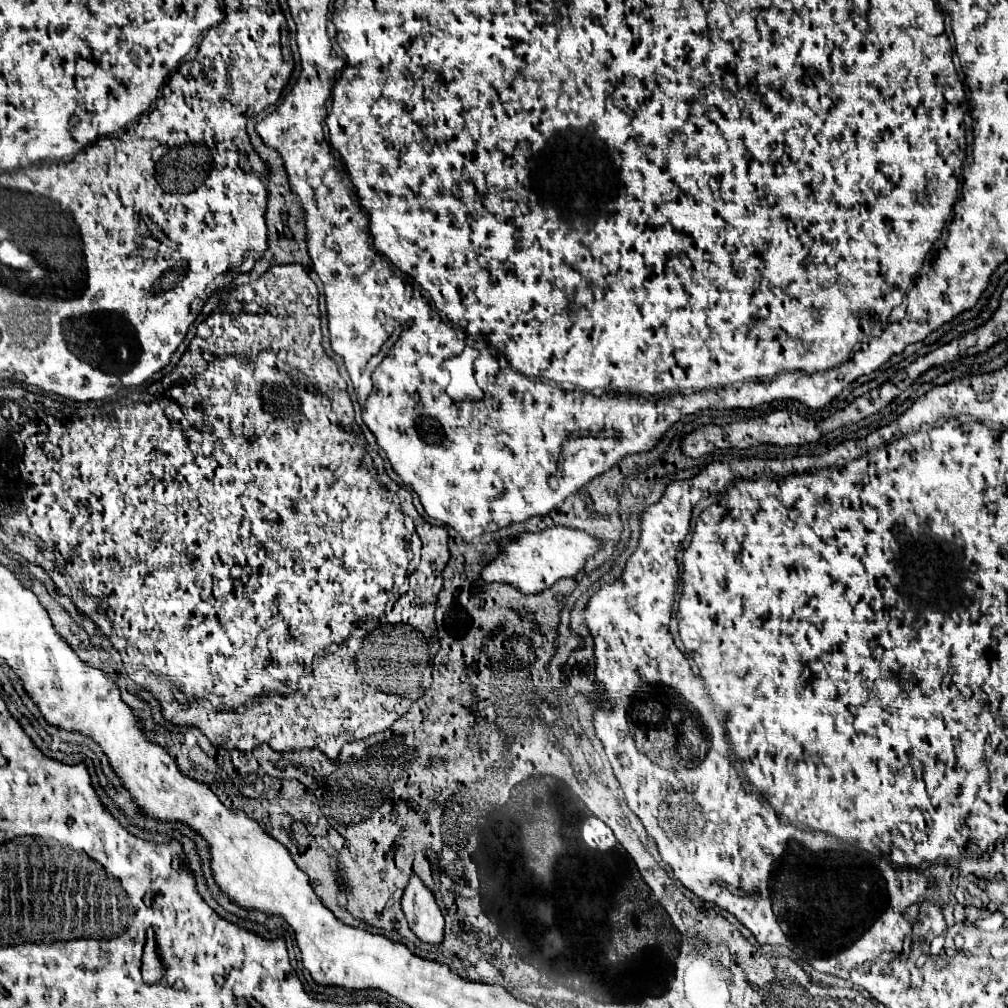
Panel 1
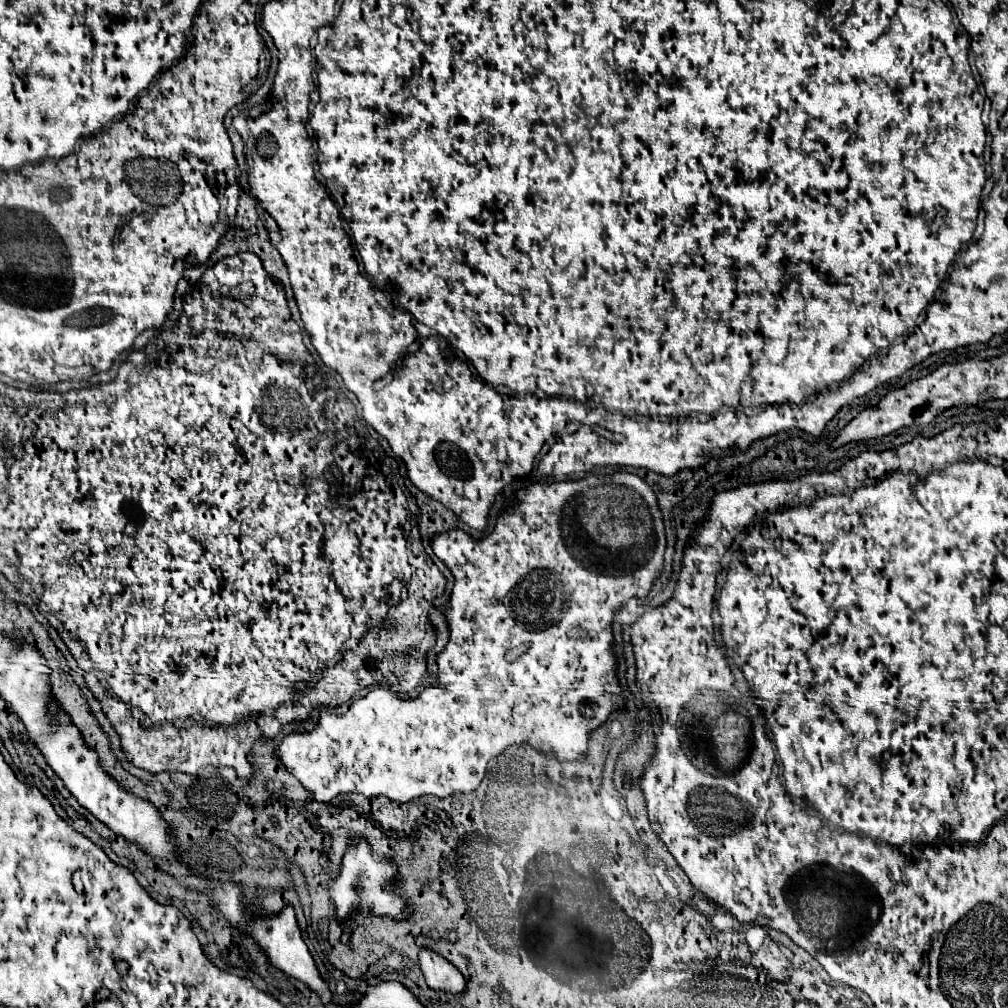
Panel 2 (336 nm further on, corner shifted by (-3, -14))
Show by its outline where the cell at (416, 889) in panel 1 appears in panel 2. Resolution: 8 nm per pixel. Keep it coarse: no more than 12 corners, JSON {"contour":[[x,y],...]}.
{"contour":[[420,952],[428,988],[462,994],[466,980],[436,952]]}

